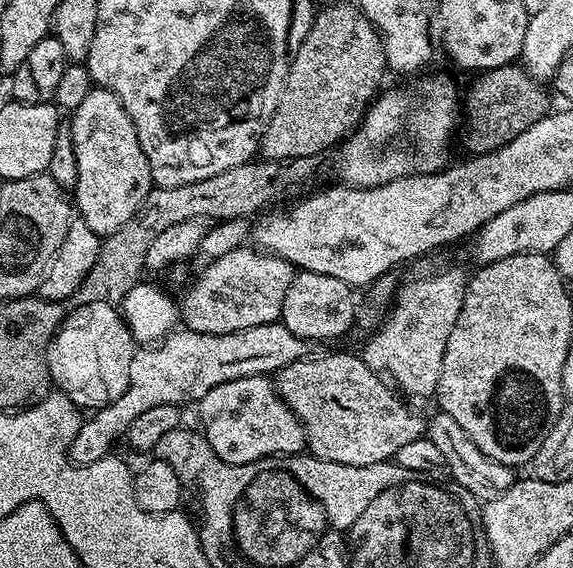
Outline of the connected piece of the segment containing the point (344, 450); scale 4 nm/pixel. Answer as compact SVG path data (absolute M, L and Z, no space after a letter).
M356 353L325 354L322 358L316 358L316 356L307 357L301 362L296 362L287 368L278 370L275 375L275 385L277 387L277 395L288 404L293 415L301 421L301 427L305 429L305 440L308 453L312 454L314 458L322 458L323 460L334 462L335 464L351 464L352 466L379 464L380 462L396 459L397 453L405 444L409 444L410 442L415 441L416 438L422 437L427 430L426 419L424 417L421 419L411 407L404 406L404 404L409 404L406 404L403 401L402 395L398 393L396 389L391 388L390 383L386 381L382 375L376 374Z

